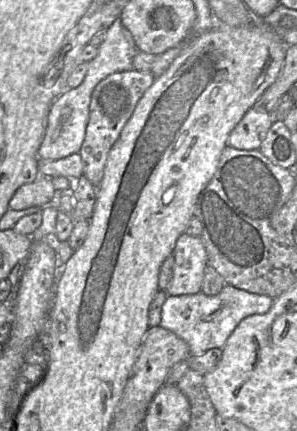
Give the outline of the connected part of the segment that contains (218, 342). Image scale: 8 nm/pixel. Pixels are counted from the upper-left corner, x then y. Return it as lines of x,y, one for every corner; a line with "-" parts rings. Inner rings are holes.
229,284
214,296
203,292
168,296
162,306
160,326
184,340
189,347
191,357
198,356
212,348
223,349
243,319
253,314
267,313
272,308
274,300
270,296
250,293

